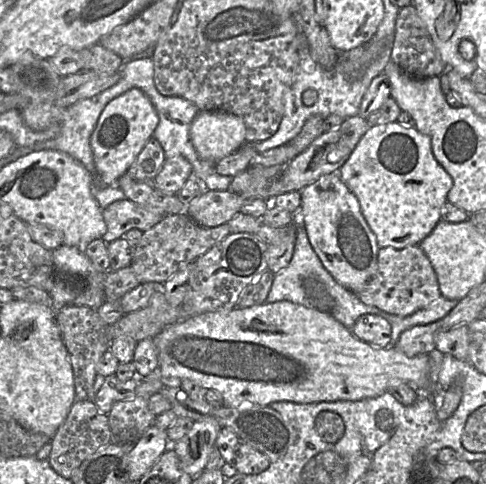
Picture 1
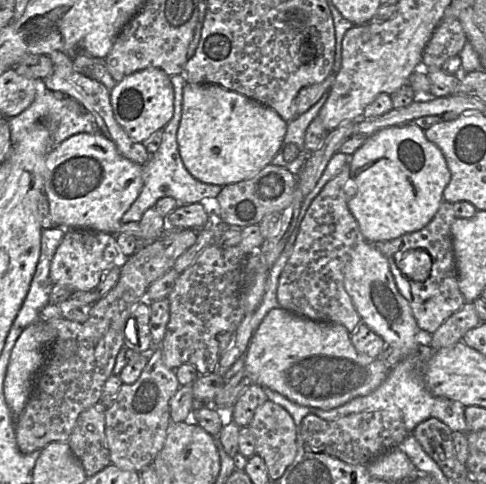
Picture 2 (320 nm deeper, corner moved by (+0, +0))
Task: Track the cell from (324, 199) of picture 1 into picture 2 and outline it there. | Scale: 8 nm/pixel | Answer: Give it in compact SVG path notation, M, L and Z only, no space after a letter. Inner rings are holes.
M366 241L352 250L344 267L344 287L362 322L378 334L387 346L414 349L420 344L420 328L412 309L396 286L388 259L373 243Z

